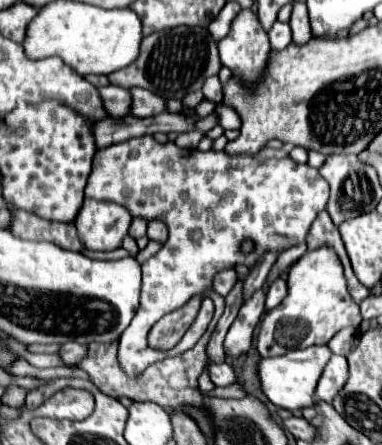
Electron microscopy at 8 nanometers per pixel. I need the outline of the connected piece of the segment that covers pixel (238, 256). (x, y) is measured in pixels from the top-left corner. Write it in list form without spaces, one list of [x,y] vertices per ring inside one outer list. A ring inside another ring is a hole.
[[[139,136],[139,138],[129,138],[127,142],[117,142],[107,148],[101,148],[93,156],[93,166],[91,166],[91,174],[85,188],[85,198],[111,200],[115,204],[125,206],[133,218],[145,218],[147,222],[159,220],[169,230],[165,251],[158,251],[141,266],[141,304],[133,322],[127,326],[127,330],[119,338],[119,350],[117,350],[119,366],[121,370],[125,370],[125,374],[135,378],[149,364],[159,362],[169,356],[183,354],[203,336],[203,332],[207,330],[213,318],[213,302],[209,300],[207,292],[213,288],[215,274],[219,274],[225,268],[235,268],[237,264],[251,268],[267,252],[281,254],[293,246],[303,244],[311,222],[327,206],[329,184],[321,178],[321,174],[315,168],[311,168],[309,164],[297,164],[291,158],[281,158],[281,160],[267,158],[265,162],[261,162],[257,154],[231,156],[231,154],[225,154],[223,150],[201,152],[195,148],[179,148],[175,142],[159,144],[153,136]],[[243,238],[251,238],[257,244],[253,254],[241,252],[239,244]],[[193,296],[203,298],[203,304],[199,310],[199,326],[191,326],[187,334],[181,338],[181,342],[167,352],[149,348],[147,332],[151,330],[151,326],[165,314],[181,308]]]

